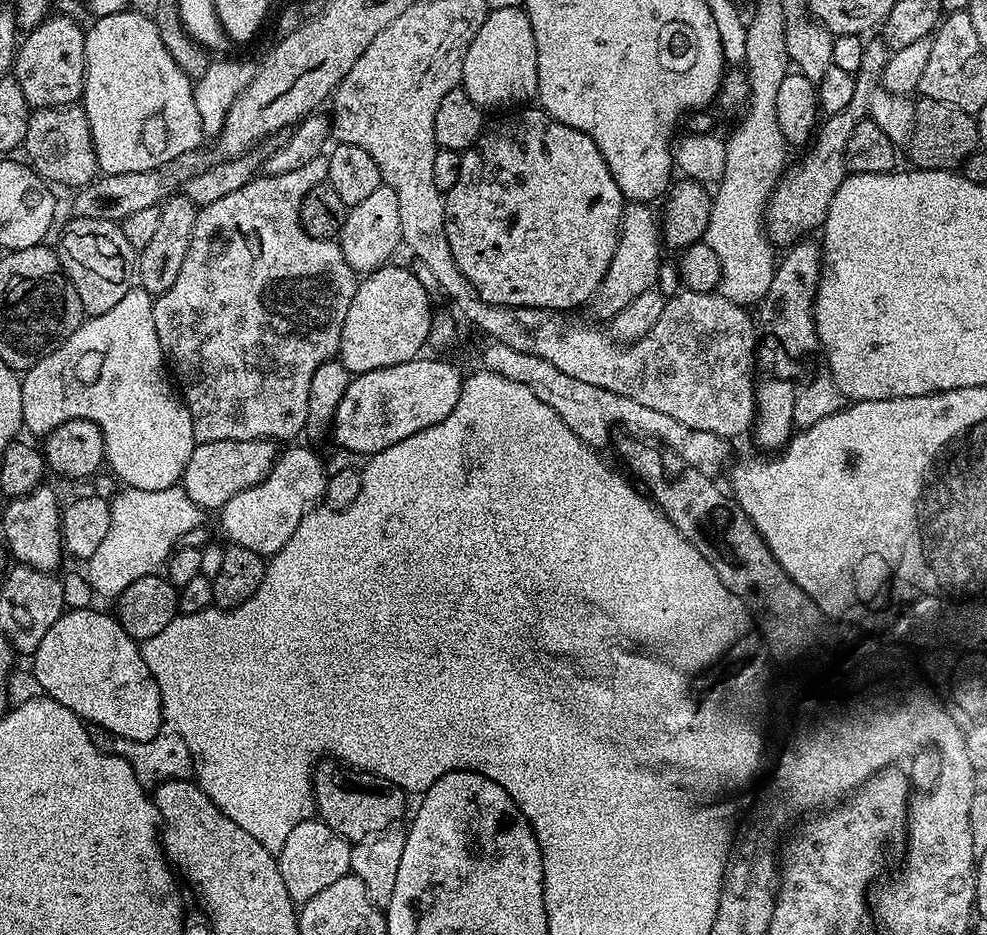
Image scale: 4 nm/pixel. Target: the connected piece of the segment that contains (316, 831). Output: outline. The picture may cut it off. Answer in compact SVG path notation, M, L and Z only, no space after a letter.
M319 818L303 820L298 826L294 826L278 854L282 882L286 882L286 894L290 894L293 904L302 906L310 898L314 898L314 894L319 894L326 890L326 886L338 882L338 878L349 875L352 871L352 849L353 845L349 840L330 830L330 826L326 826Z

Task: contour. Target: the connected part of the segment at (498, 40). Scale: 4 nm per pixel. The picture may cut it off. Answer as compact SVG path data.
M502 7L489 11L463 59L460 86L464 93L485 110L506 102L512 104L510 106L526 104L531 101L530 98L537 97L537 74L537 43L533 27L523 9Z

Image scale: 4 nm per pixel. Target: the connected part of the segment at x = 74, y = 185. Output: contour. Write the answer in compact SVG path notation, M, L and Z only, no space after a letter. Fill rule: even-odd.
M79 103L35 109L28 117L26 138L22 148L23 151L28 151L27 163L35 168L36 173L43 176L49 185L57 186L56 184L61 184L64 188L79 190L97 179L96 151L90 134L90 122L86 118L86 110Z

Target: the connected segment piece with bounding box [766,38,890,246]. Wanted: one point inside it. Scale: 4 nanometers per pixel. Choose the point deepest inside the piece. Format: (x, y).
(799, 203)

